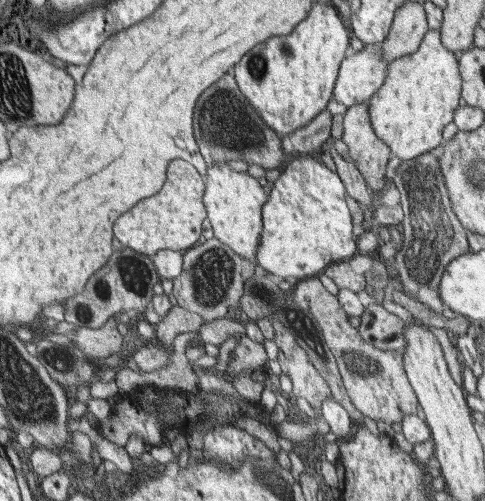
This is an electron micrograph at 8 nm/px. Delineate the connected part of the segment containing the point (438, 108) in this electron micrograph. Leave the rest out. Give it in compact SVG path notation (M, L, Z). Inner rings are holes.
M428 30L415 53L390 63L386 82L368 101L373 131L403 162L431 152L443 141L443 129L460 107L463 78L458 55L443 44L439 30Z

